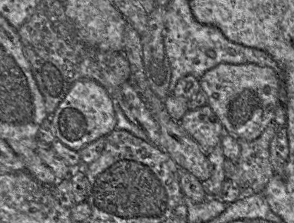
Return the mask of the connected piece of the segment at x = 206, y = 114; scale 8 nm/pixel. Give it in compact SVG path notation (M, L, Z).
M208 104L198 109L188 110L179 123L205 153L220 144L225 132Z

